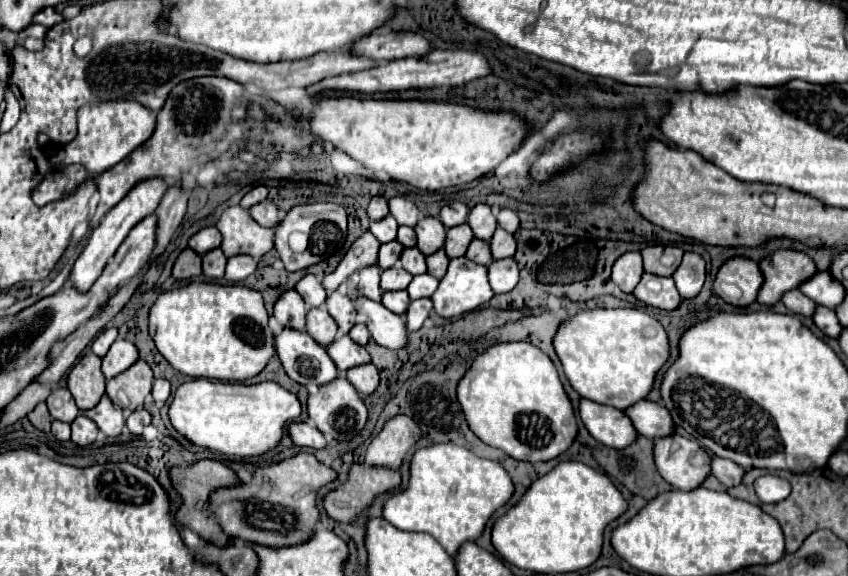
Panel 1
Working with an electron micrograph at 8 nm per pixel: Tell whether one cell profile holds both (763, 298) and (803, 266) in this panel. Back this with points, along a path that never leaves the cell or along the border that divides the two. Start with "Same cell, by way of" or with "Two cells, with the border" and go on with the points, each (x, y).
Same cell, by way of (786, 282)

